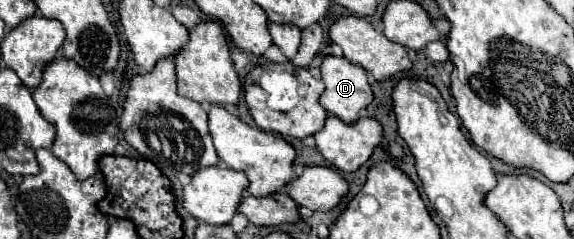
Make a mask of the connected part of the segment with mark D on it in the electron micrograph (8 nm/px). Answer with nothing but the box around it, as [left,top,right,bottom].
[319,56,373,122]

